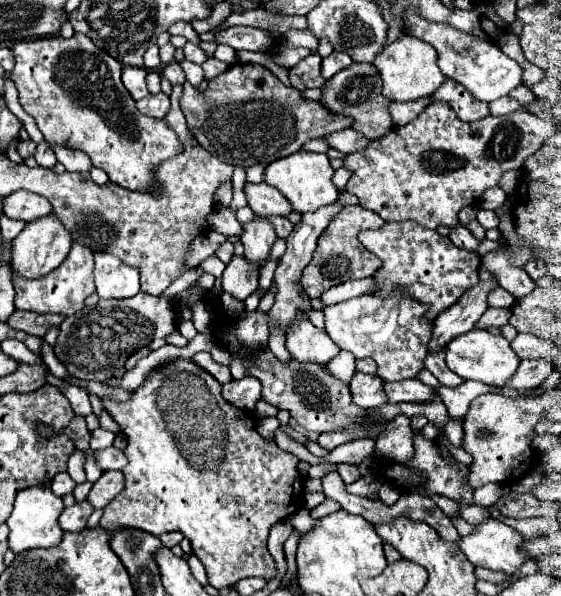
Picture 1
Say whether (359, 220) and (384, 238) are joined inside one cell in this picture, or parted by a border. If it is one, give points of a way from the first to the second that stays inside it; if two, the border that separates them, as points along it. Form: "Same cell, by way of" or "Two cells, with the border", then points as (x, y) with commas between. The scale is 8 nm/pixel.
Two cells, with the border (375, 276), (376, 272), (382, 267), (383, 262), (360, 242), (358, 236), (366, 230), (379, 230), (385, 223)

